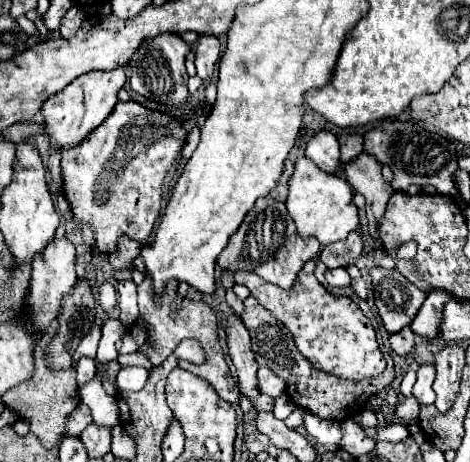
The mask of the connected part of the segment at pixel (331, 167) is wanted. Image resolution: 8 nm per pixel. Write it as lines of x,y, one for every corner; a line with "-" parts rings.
317,131
307,143
305,155
323,171
335,173
339,167
339,141
331,131

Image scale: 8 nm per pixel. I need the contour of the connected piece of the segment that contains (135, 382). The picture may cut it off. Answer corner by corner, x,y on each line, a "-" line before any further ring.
123,367
117,375
119,391
139,391
149,377
149,371
143,367

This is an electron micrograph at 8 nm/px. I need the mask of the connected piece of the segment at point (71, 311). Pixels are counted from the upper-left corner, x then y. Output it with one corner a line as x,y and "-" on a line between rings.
77,281
71,295
63,301
59,323
59,335
51,341
47,355
51,357
51,367
65,369
75,347
95,323
95,299
87,281

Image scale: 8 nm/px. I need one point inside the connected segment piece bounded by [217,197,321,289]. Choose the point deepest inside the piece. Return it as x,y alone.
267,243

